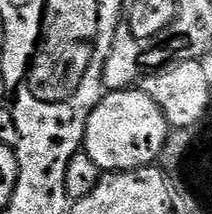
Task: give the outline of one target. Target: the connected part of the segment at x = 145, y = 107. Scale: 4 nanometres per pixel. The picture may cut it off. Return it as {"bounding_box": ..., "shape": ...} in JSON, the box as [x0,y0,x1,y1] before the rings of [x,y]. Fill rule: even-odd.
{"bounding_box":[82,89,170,171],"shape":[[[143,89],[114,90],[105,93],[100,103],[90,112],[82,150],[90,156],[90,160],[94,160],[94,164],[100,166],[101,171],[137,170],[139,166],[153,165],[159,159],[169,133],[170,127],[164,119],[164,114],[158,108],[158,104],[154,104],[154,100],[150,100],[150,96],[144,94]]]}

